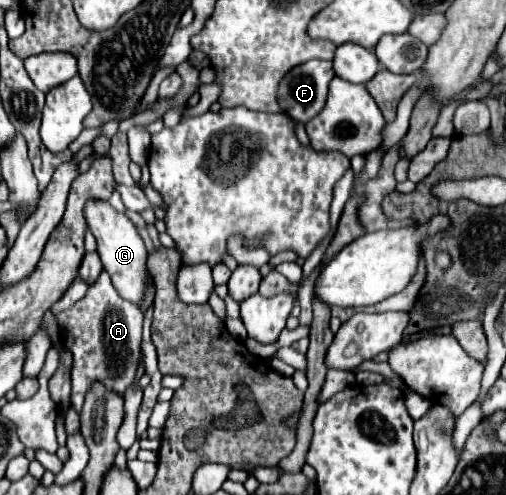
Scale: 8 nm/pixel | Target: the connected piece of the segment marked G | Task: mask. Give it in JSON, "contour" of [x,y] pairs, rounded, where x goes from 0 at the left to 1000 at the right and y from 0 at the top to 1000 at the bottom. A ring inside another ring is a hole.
{"contour":[[[176,404],[164,432],[176,465],[192,485],[192,509],[200,517],[204,541],[215,549],[223,566],[227,586],[239,602],[275,614],[283,606],[291,574],[291,505],[279,477],[271,473],[271,461],[247,428],[231,428],[211,404]]]}

